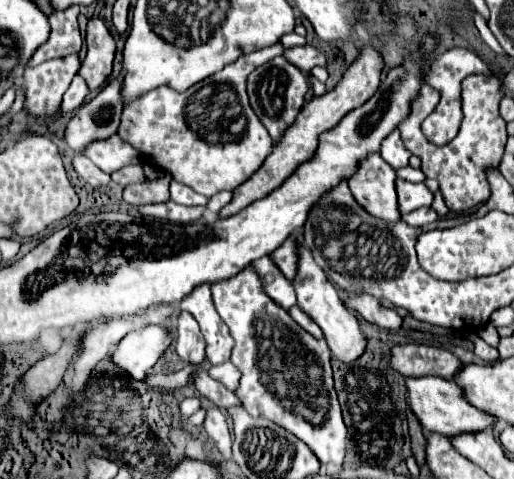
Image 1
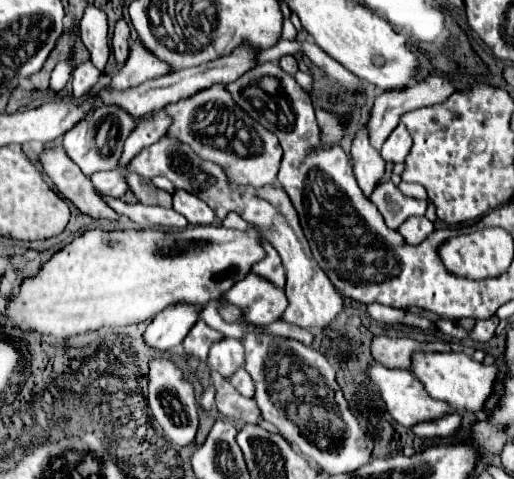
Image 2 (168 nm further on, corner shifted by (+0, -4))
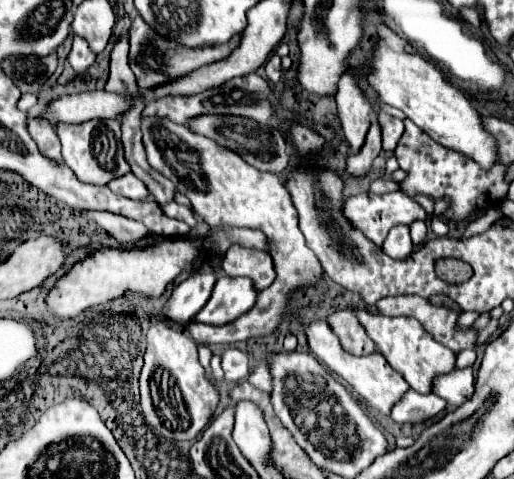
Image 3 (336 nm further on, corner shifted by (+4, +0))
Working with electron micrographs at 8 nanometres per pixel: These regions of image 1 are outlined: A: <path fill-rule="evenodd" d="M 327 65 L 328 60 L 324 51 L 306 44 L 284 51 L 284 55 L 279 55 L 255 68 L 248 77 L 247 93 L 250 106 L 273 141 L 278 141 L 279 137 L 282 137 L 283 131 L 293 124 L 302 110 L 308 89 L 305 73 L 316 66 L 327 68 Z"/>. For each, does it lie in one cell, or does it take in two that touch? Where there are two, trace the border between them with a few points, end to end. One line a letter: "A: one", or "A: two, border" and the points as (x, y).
A: two, border (284, 54), (289, 61), (304, 73)

